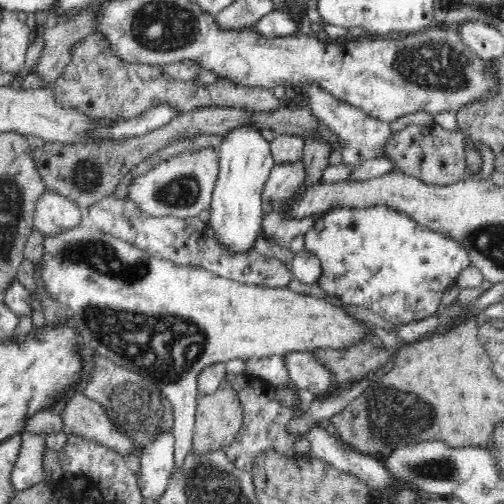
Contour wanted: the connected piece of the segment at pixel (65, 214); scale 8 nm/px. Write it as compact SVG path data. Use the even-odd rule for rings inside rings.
M48 188L38 198L33 217L36 230L49 238L80 225L81 214L78 204Z

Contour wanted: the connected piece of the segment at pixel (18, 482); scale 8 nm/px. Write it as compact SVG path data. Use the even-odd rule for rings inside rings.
M22 434L22 448L10 472L16 492L26 490L44 480L44 453L48 449L44 434Z

